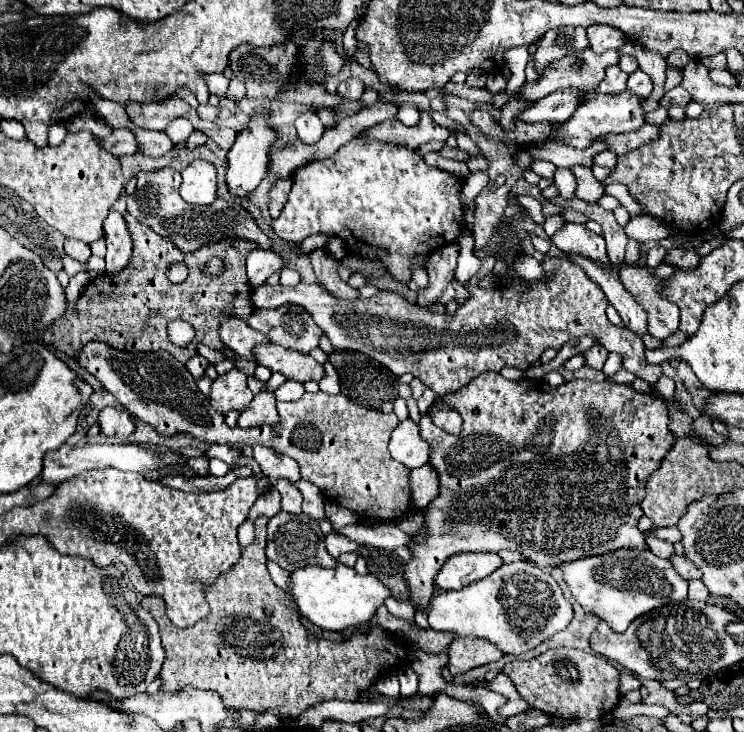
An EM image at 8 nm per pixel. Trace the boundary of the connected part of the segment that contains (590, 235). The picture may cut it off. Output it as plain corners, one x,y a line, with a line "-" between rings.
567,222
565,228
561,228
561,232
553,234
553,244
563,252
579,254
583,258
593,260
603,270
611,270
611,266
613,266
607,256
605,240
601,236
597,236
595,232
591,232
587,226

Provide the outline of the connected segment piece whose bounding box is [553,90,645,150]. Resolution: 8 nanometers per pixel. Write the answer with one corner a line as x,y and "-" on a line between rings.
625,90
619,96
607,96
607,94
591,94
587,104
583,104
581,108
575,110
575,114
563,122
557,124
553,128
553,138
559,142
565,142
573,148
587,148
591,146
593,140
597,140
599,136
607,136
607,134
623,134
623,132
633,132
637,128
641,128
645,124
645,112
641,110
641,98
633,96
633,92

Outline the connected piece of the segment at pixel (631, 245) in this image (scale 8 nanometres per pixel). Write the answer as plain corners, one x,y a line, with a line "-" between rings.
628,239
624,262
629,264
629,266
637,266
636,264
638,264
640,257
640,245
641,243
633,239

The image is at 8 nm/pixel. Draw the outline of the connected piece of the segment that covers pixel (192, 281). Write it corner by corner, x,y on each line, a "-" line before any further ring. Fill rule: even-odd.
125,214
125,220
133,238
133,256
129,264
117,276
93,280
79,296
77,306
69,304
65,316
49,326
49,330
43,334
43,342
53,350
63,350
73,360
77,352
93,340
101,340
111,348
125,352
165,350
181,364
195,356
197,344
207,344
209,348
221,350
223,344
217,334
221,320
225,320
225,316
247,320
249,312
255,308
251,302
251,286
245,276
245,256
257,248
257,244
227,238
203,244
199,250
185,254
171,240
161,238
131,214
-
211,258
219,258
225,264
225,270
219,276
207,276
203,272
207,260
-
175,262
183,262
189,268
189,274
181,284
171,284
167,280
167,270
-
171,320
185,320
195,328
195,338
187,346
175,346
169,340
167,322

